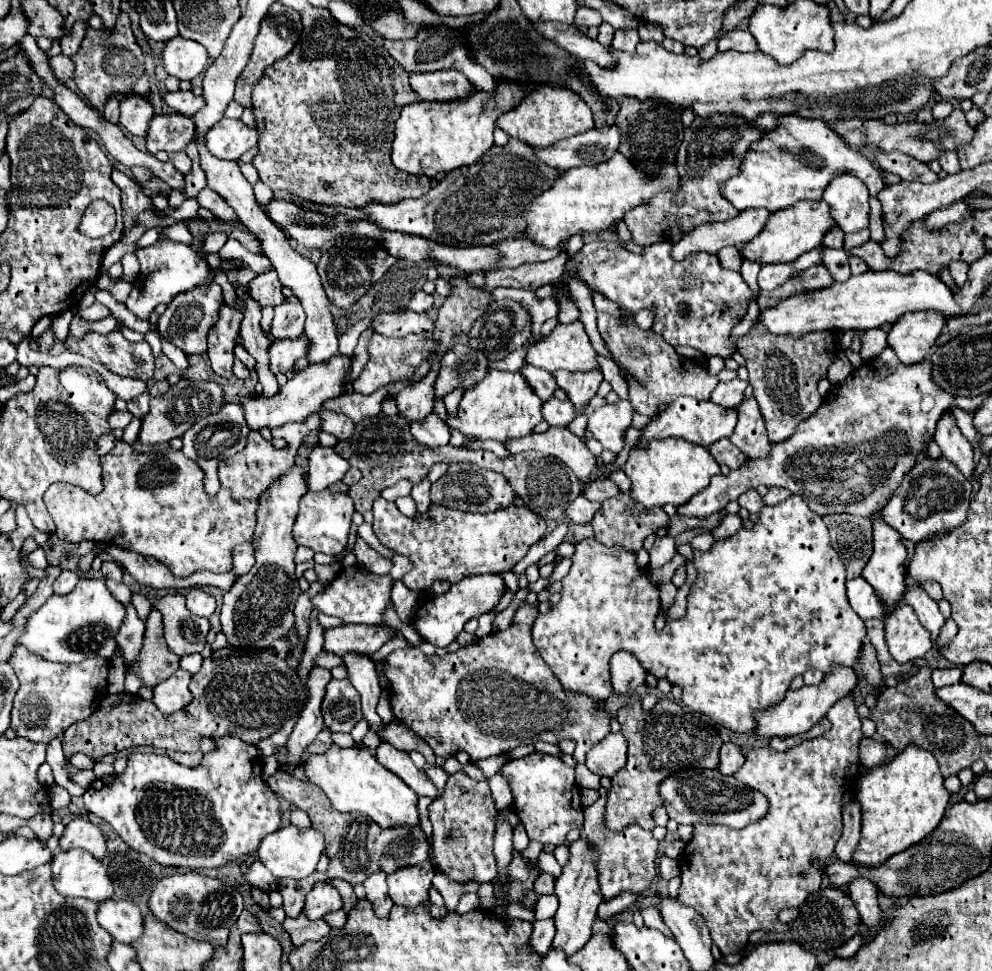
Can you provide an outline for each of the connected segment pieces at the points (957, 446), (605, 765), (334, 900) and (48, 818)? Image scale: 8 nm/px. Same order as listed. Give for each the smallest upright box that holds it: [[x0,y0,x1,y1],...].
[[934,411,976,479],[586,733,626,777],[304,881,342,921],[28,815,52,841]]

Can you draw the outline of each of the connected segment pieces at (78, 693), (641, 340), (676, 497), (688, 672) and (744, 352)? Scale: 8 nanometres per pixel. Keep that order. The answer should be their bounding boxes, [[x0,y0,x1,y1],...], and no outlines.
[[8,647,108,743],[592,291,720,417],[624,439,720,509],[532,495,866,731],[738,323,838,443]]

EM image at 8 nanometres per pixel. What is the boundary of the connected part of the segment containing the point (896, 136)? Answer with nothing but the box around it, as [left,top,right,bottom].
[832,109,974,163]

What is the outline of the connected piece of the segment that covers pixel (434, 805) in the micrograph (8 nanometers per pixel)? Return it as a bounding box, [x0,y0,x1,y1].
[428,771,496,883]

